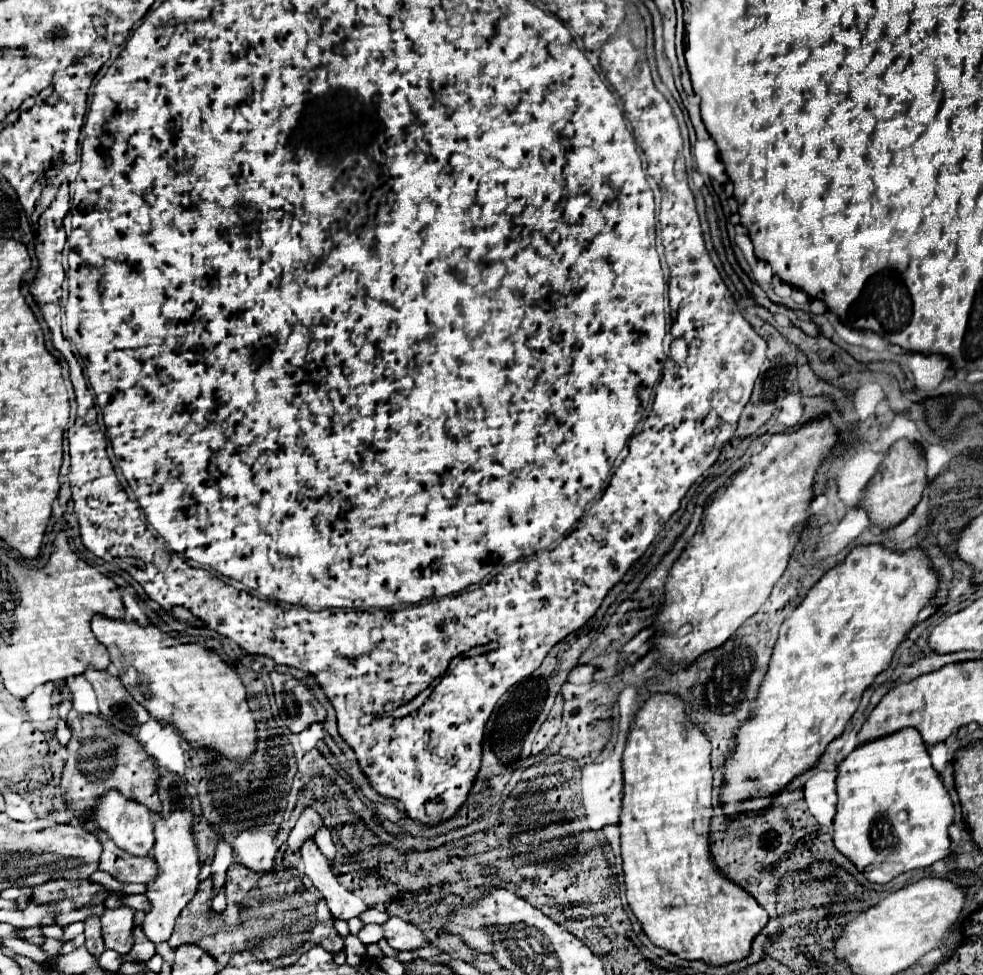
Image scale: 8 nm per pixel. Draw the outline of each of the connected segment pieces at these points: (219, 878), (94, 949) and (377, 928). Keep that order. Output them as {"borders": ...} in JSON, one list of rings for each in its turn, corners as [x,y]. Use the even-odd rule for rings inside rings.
{"borders":[[[[224,836],[218,838],[216,842],[216,856],[212,860],[212,880],[214,880],[214,888],[220,890],[220,886],[224,884],[226,880],[226,870],[228,866],[234,862],[234,856],[232,856],[232,848],[230,844],[226,842]]],[[[90,914],[84,920],[84,936],[86,936],[86,948],[90,954],[100,956],[104,952],[102,932],[100,932],[100,918],[96,914]]],[[[367,924],[357,934],[359,940],[365,944],[378,942],[383,937],[382,927],[379,924]]]]}

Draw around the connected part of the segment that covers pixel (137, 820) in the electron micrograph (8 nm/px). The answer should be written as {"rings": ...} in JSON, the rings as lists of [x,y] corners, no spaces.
{"rings":[[[108,790],[96,800],[94,808],[84,816],[82,826],[88,830],[92,830],[92,826],[94,826],[94,828],[106,832],[118,848],[122,848],[134,856],[146,856],[146,854],[150,854],[150,850],[154,846],[154,834],[152,834],[152,820],[150,818],[152,818],[152,812],[144,804],[132,802],[130,798],[124,798],[118,790]]]}

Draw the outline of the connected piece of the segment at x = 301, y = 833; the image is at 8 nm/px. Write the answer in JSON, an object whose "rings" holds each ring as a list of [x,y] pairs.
{"rings":[[[306,806],[302,808],[290,836],[288,836],[288,846],[292,852],[298,852],[304,838],[312,838],[314,836],[314,830],[318,830],[318,824],[320,824],[320,814],[312,808],[312,806]]]}

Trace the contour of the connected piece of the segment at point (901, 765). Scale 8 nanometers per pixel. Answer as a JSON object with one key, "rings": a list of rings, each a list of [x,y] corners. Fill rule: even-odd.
{"rings":[[[904,728],[896,734],[888,734],[884,738],[856,746],[838,764],[836,790],[838,806],[834,818],[834,844],[844,856],[854,862],[860,872],[864,872],[870,882],[886,884],[902,872],[926,868],[950,854],[948,826],[954,820],[954,806],[938,772],[932,768],[928,750],[918,730]],[[900,812],[904,812],[906,816],[904,822],[898,820]]]}

